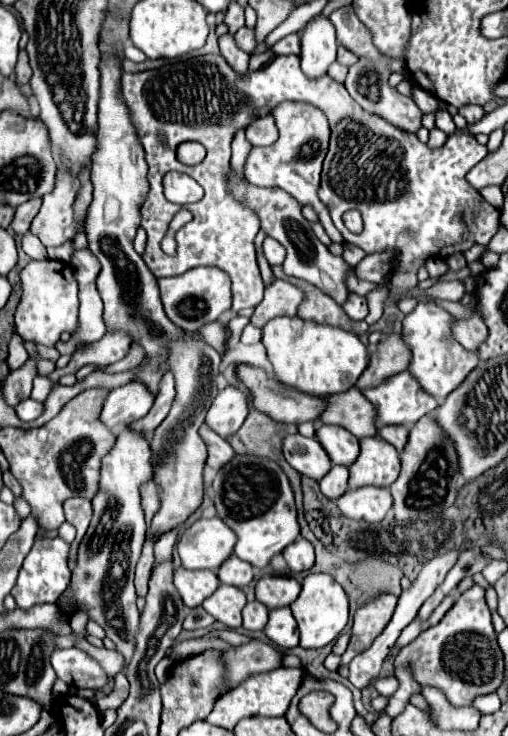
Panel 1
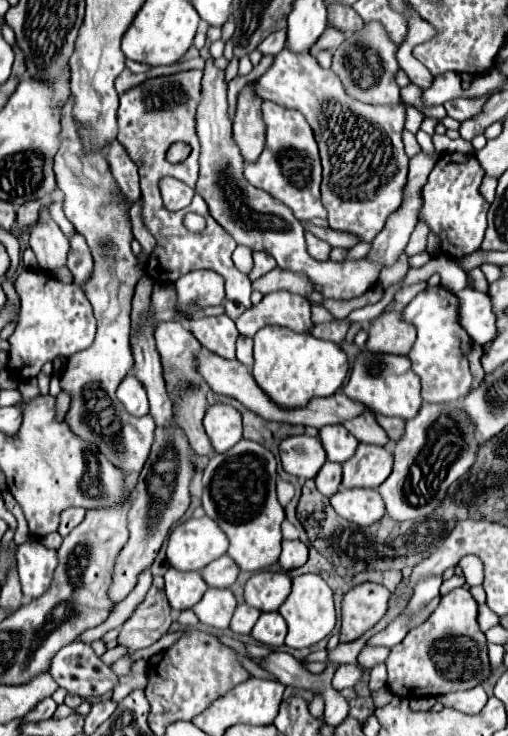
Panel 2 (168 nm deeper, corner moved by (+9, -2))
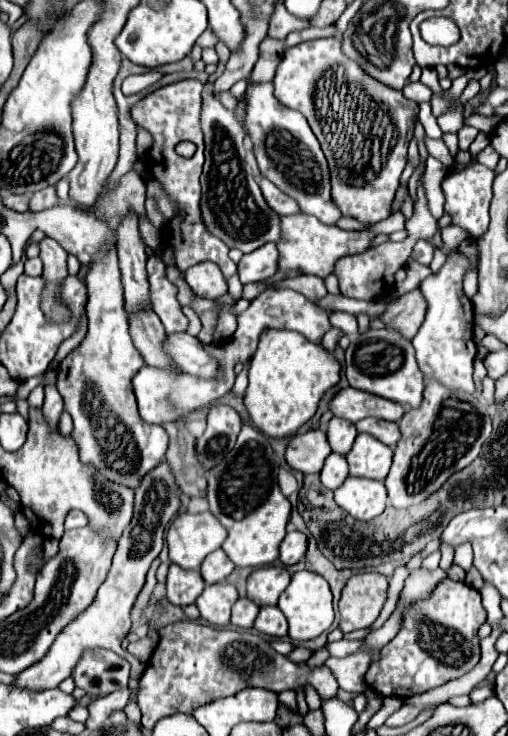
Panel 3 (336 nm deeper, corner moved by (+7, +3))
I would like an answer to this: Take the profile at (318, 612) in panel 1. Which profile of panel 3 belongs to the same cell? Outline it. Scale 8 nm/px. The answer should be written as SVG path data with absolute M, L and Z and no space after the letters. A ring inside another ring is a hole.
M298 571L292 575L290 585L280 595L278 601L280 611L288 619L288 637L292 641L308 641L324 633L332 621L334 621L334 609L332 609L332 593L324 577L312 573L312 571Z

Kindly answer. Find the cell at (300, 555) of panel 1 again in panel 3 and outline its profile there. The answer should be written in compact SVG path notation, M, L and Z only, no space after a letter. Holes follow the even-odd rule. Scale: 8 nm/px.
M300 531L286 533L286 537L284 537L282 545L280 545L280 561L284 565L298 563L306 553L306 545L308 545L308 541L306 541L304 533L300 533Z

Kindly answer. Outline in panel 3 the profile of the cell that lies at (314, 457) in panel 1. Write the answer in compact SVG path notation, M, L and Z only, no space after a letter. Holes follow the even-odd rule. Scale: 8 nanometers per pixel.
M316 429L308 433L298 433L290 439L290 445L286 449L286 461L292 469L300 473L320 473L324 459L332 453L326 433Z

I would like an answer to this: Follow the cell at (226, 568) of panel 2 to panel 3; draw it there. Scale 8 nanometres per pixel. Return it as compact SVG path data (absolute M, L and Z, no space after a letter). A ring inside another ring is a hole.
M216 549L212 555L208 555L200 567L200 573L206 585L226 581L226 577L232 571L234 571L234 563L228 559L228 555L222 549Z

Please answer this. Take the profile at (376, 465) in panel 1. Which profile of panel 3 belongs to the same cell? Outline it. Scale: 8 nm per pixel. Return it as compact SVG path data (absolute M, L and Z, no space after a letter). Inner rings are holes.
M358 433L354 447L346 457L350 475L384 481L392 463L392 449L368 433Z

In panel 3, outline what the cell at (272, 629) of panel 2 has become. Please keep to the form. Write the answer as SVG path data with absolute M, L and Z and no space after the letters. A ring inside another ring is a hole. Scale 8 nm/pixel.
M262 607L254 621L254 627L260 633L266 633L272 637L286 637L286 631L288 631L286 617L278 607Z

